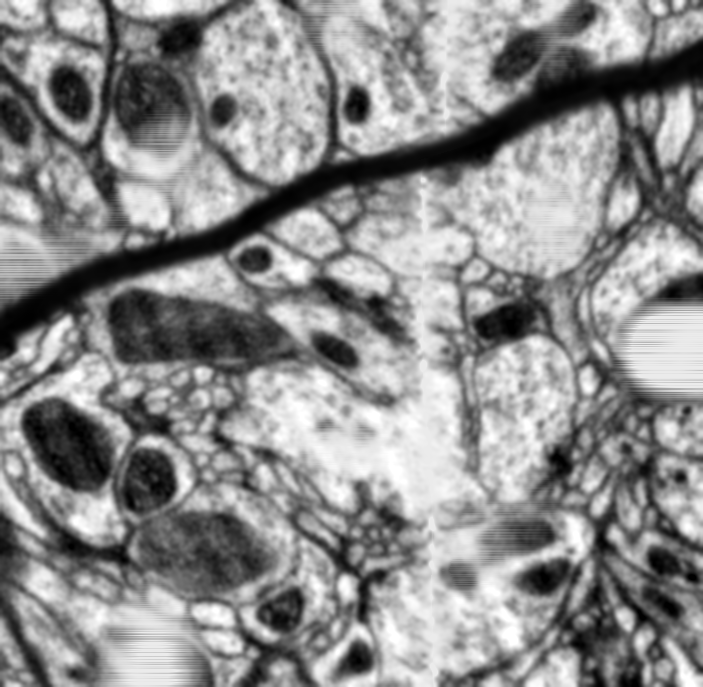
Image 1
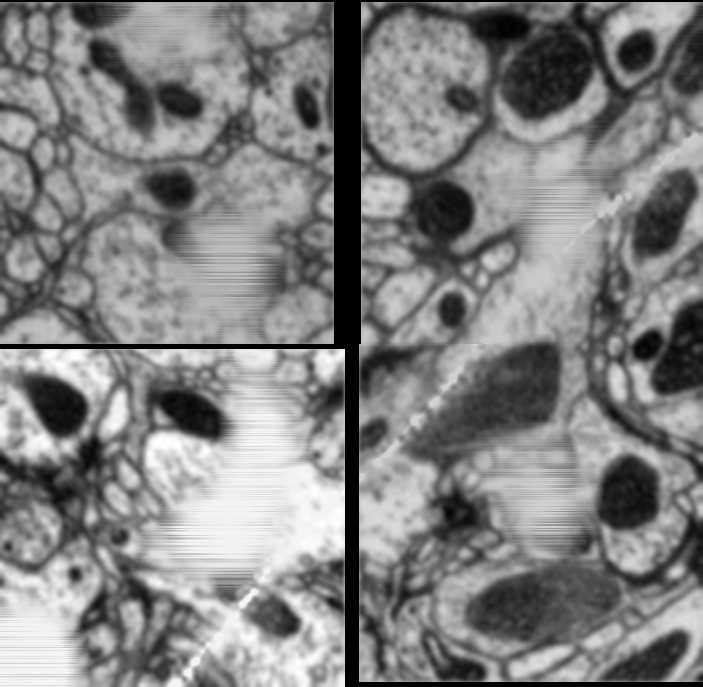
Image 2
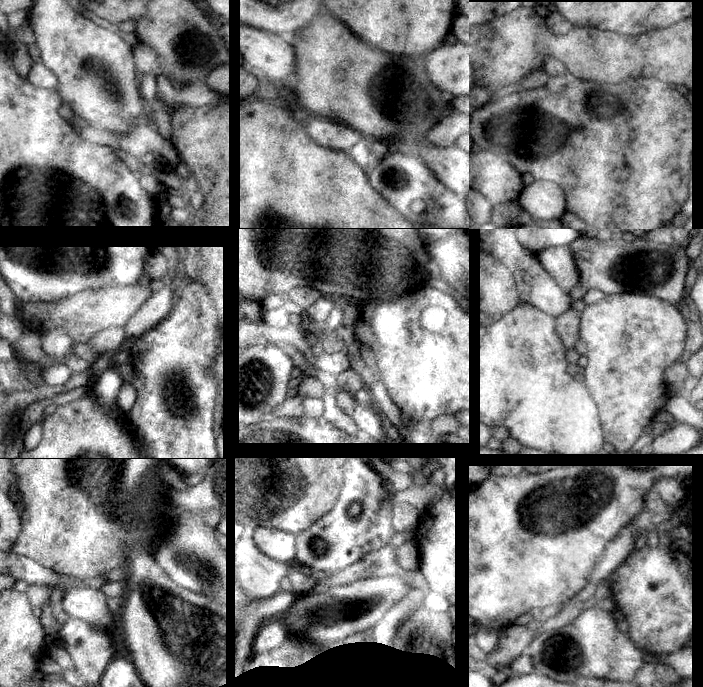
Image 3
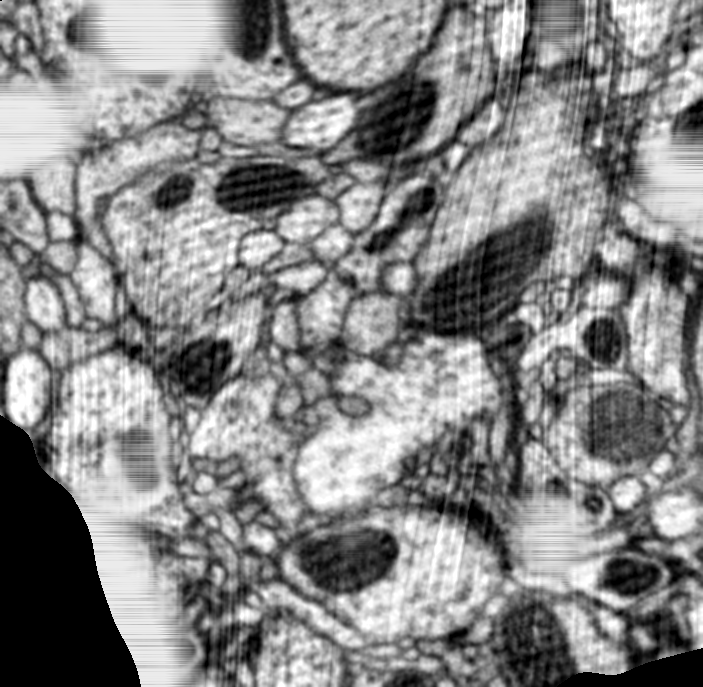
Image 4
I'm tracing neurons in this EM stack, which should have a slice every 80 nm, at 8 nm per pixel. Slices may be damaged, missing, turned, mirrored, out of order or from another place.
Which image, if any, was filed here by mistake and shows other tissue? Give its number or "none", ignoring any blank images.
none

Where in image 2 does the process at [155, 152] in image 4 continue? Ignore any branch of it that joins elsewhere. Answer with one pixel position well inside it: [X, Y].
[268, 193]

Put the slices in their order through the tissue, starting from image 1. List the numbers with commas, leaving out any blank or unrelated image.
1, 2, 3, 4

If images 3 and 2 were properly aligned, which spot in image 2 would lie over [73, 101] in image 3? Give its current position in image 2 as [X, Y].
[693, 229]

